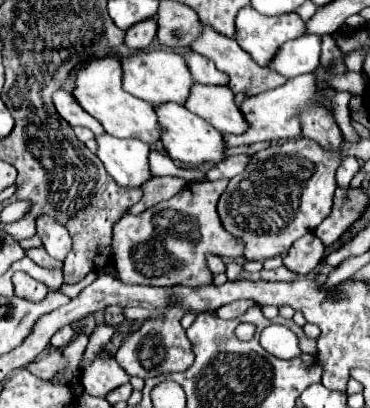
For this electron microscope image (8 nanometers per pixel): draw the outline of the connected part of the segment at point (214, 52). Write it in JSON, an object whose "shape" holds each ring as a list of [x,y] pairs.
{"shape":[[[202,23],[202,31],[200,31],[198,39],[194,39],[194,41],[190,43],[190,49],[196,51],[196,53],[200,53],[200,55],[204,55],[204,57],[210,59],[210,61],[214,61],[216,67],[230,77],[230,87],[232,87],[234,93],[240,93],[240,91],[242,91],[242,93],[246,93],[246,95],[256,95],[256,93],[262,93],[262,91],[280,87],[280,85],[284,85],[284,81],[286,81],[286,77],[282,77],[282,75],[278,75],[278,73],[274,73],[274,71],[270,71],[270,69],[266,69],[266,67],[260,67],[246,51],[240,49],[240,45],[236,43],[234,37],[226,37],[226,35],[214,31],[214,29],[212,29],[210,25],[206,25],[206,23]]]}

